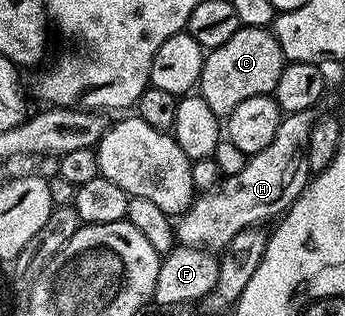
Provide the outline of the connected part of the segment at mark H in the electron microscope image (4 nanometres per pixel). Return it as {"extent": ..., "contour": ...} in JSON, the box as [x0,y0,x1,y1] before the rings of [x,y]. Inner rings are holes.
{"extent":[175,111,313,249],"contour":[[[312,111],[285,114],[278,133],[274,133],[274,141],[257,155],[248,156],[242,173],[227,176],[211,193],[193,198],[192,206],[175,224],[175,238],[186,247],[223,249],[242,229],[264,225],[267,219],[283,216],[310,182],[304,154],[313,122]]]}

